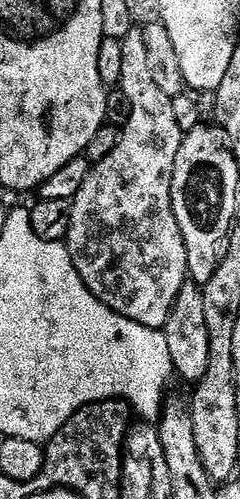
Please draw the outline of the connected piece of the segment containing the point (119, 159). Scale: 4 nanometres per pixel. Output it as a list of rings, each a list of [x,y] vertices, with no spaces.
[[[132,28],[120,40],[120,44],[122,65],[118,86],[126,86],[126,93],[121,97],[130,109],[130,115],[108,156],[97,159],[91,165],[84,184],[80,184],[74,194],[64,241],[80,280],[84,280],[96,300],[136,324],[162,330],[180,288],[188,280],[188,252],[184,248],[184,236],[180,236],[176,216],[172,212],[172,168],[176,164],[176,152],[180,152],[183,132],[173,116],[171,95],[160,92],[152,80],[143,31]]]

